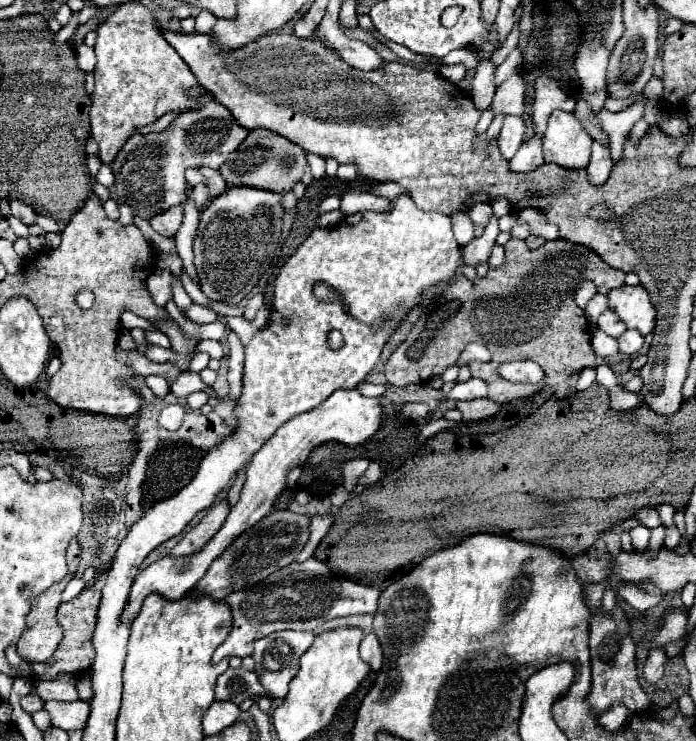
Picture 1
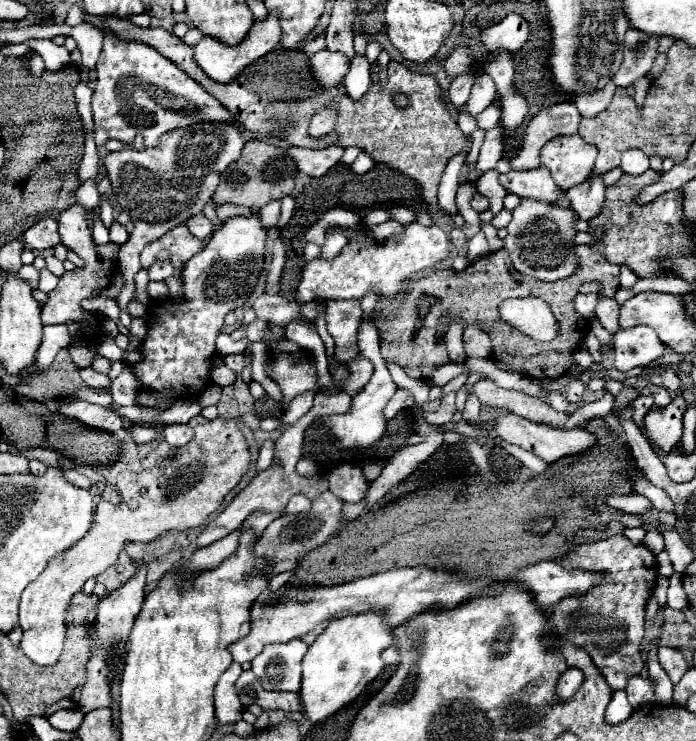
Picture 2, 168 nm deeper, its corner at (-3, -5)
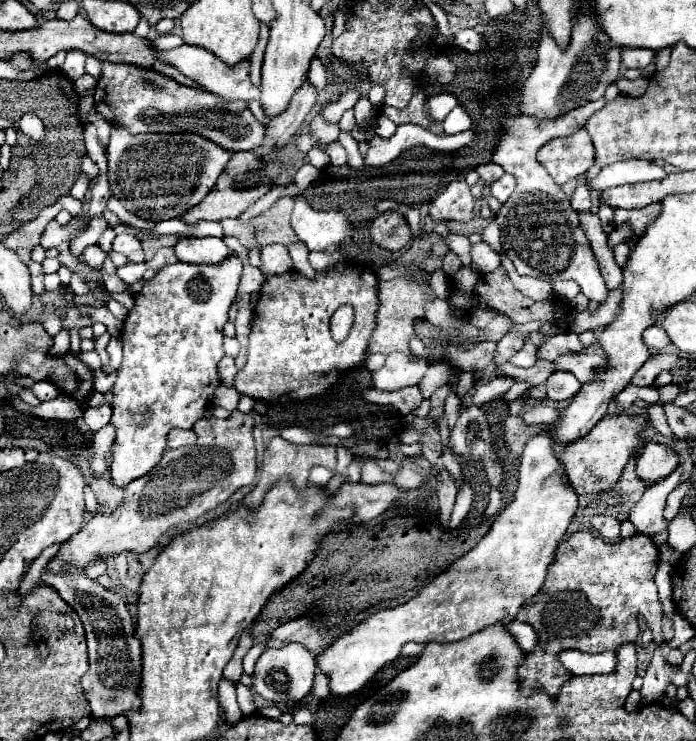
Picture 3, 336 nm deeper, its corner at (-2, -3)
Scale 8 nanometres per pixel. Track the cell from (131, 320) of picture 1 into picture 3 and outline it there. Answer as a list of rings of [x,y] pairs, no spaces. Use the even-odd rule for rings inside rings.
[[[113,126],[107,146],[111,192],[123,206],[147,220],[169,220],[199,204],[215,186],[231,152],[197,134],[131,134]]]

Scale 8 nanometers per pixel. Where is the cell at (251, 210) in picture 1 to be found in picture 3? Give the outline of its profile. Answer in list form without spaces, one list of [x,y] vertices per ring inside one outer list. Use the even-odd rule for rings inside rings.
[[[231,254],[231,258],[217,266],[177,262],[157,270],[155,276],[145,282],[143,290],[135,294],[135,306],[129,310],[121,332],[123,362],[117,370],[117,382],[111,388],[115,394],[111,424],[115,426],[117,436],[109,472],[111,482],[117,488],[127,486],[131,480],[141,478],[159,464],[159,458],[167,450],[167,434],[171,428],[193,428],[197,420],[205,418],[205,410],[213,400],[213,392],[221,384],[217,376],[217,364],[225,356],[223,326],[237,294],[241,270],[243,264],[237,254]]]

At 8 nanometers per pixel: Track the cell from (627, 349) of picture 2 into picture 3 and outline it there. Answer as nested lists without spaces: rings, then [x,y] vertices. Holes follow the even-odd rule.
[[[651,326],[643,332],[643,340],[645,344],[649,346],[649,350],[653,354],[661,354],[667,350],[667,346],[671,344],[671,338],[667,338],[667,332],[663,328],[657,328],[657,326]]]

